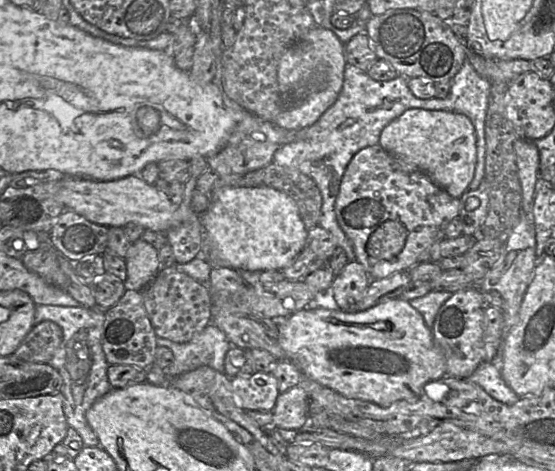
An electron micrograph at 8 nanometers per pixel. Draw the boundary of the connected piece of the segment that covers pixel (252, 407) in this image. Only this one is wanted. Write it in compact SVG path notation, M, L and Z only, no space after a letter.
M257 371L249 376L236 376L231 378L231 385L238 403L246 412L272 411L280 393L277 379L271 373Z

